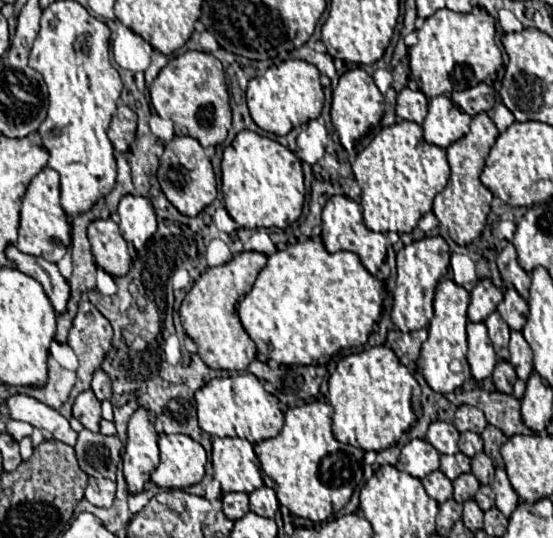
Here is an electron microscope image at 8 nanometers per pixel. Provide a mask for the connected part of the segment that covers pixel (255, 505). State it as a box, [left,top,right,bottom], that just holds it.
[249,487,279,519]

